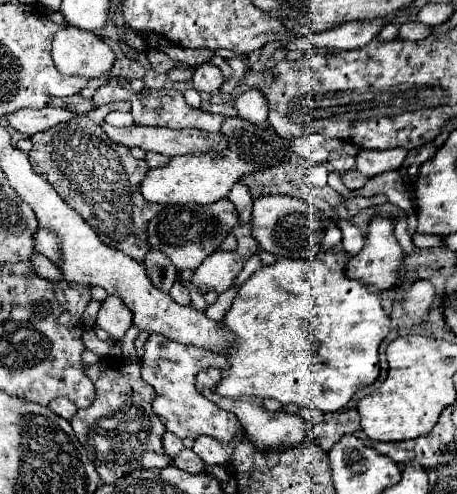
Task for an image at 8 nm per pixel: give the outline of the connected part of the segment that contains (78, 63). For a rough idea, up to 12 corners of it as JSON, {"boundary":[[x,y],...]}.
{"boundary":[[63,25],[53,61],[63,75],[101,77],[115,53],[95,33]]}

